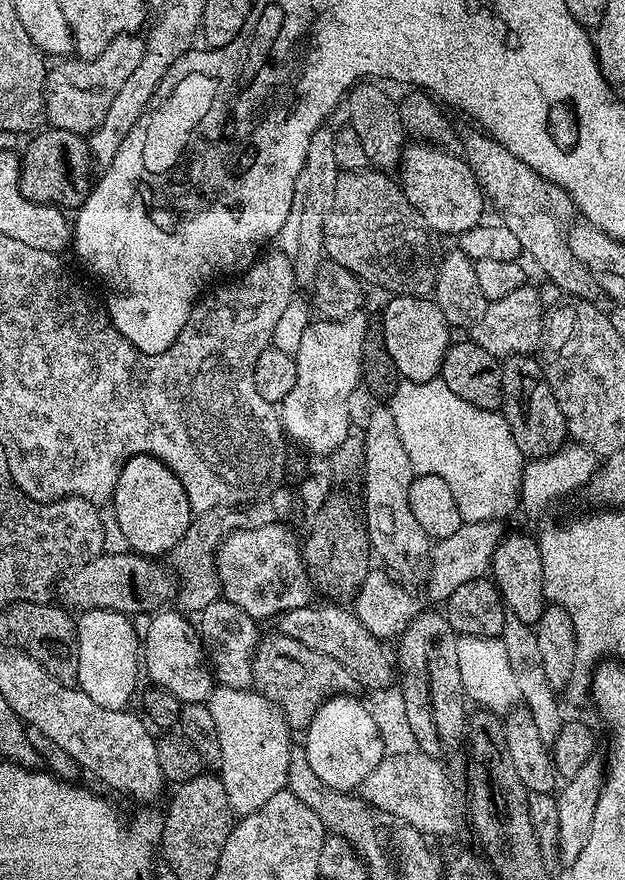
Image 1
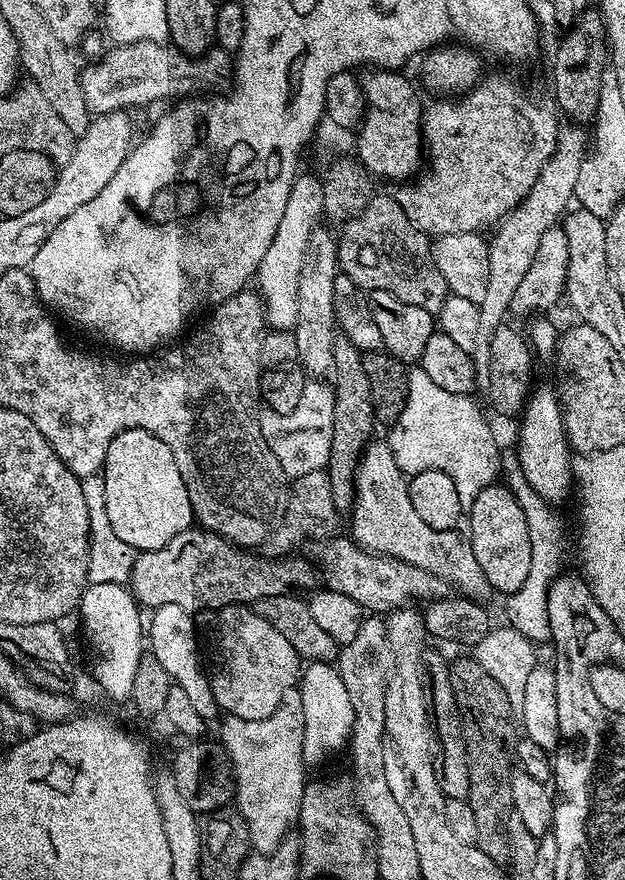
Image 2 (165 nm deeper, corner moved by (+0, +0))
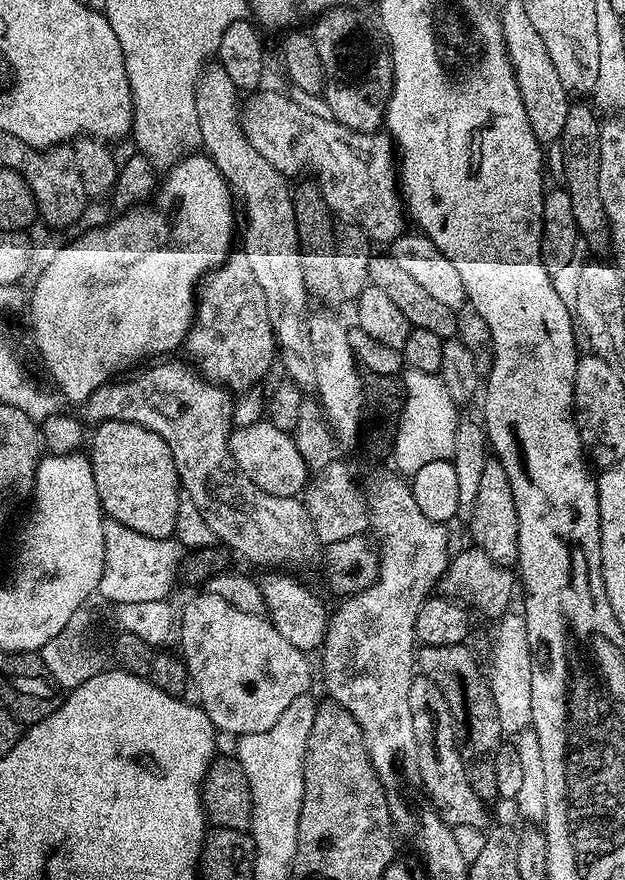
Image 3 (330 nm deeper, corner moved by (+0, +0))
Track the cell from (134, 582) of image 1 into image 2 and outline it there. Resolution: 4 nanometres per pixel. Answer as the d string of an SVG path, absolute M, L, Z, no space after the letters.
M193 526L170 538L170 542L166 542L166 546L157 552L137 555L132 567L130 591L145 609L182 606L182 610L199 614L217 608L252 606L267 596L308 594L321 587L321 573L311 559L303 560L296 556L300 554L284 554L281 560L271 560L268 556L256 554L216 532Z

